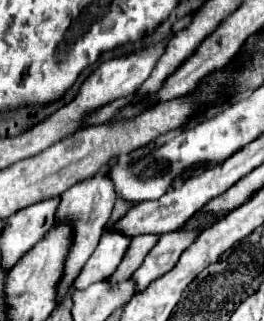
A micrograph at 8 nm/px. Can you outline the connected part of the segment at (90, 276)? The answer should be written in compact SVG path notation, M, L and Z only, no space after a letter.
M104 233L100 237L96 251L90 255L90 259L82 267L80 275L74 279L72 287L80 291L80 289L90 287L92 283L108 279L116 271L118 263L122 261L128 245L130 245L130 239L126 239L124 235Z

